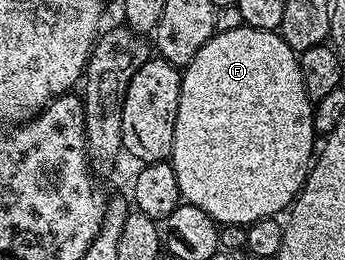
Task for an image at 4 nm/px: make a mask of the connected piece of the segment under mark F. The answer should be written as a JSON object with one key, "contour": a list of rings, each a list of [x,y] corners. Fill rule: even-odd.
{"contour":[[[238,26],[233,32],[217,32],[193,56],[189,65],[181,70],[181,92],[177,104],[177,124],[173,132],[173,148],[169,159],[173,172],[177,176],[177,184],[182,201],[189,206],[201,208],[201,212],[209,212],[209,216],[216,222],[227,226],[246,228],[251,223],[262,218],[273,218],[283,213],[299,197],[299,192],[307,182],[307,175],[311,173],[313,155],[317,150],[317,135],[315,132],[315,112],[313,100],[305,92],[305,80],[301,76],[299,54],[293,49],[282,34],[273,30],[262,30],[252,26]]]}

